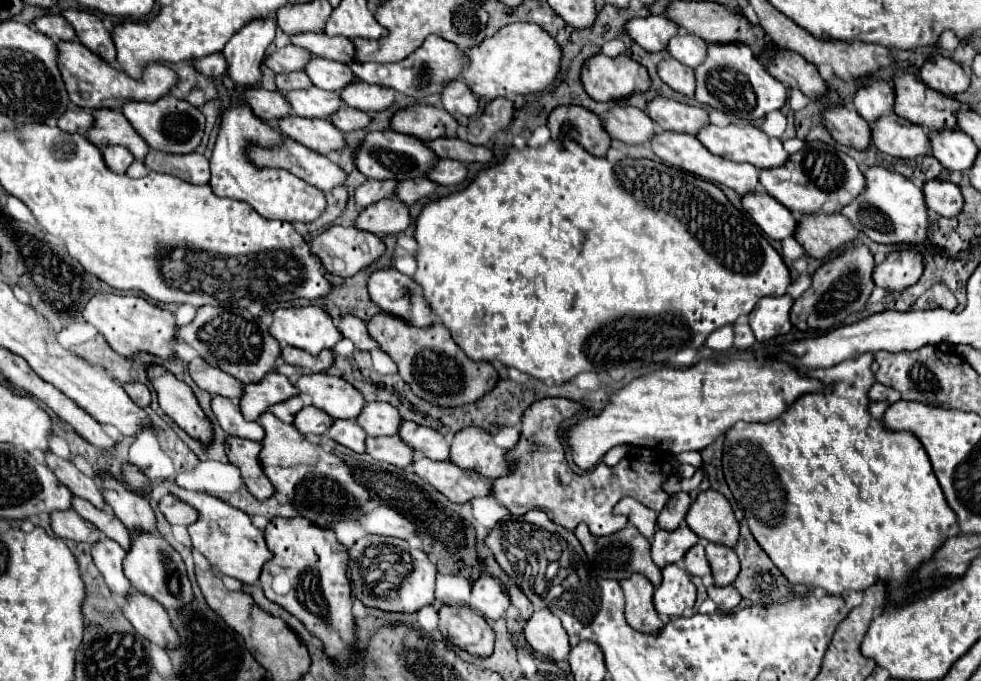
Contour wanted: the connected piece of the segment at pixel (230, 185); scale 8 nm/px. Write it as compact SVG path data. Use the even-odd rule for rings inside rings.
M246 103L232 105L222 115L220 133L214 145L214 153L210 159L210 187L218 197L230 197L238 201L246 201L252 205L254 211L258 211L266 219L282 219L282 221L302 221L310 223L318 219L326 209L324 193L312 185L306 185L306 181L300 181L296 175L292 175L286 169L256 169L248 157L246 157L246 145L278 145L280 133L268 127L264 121L260 121Z

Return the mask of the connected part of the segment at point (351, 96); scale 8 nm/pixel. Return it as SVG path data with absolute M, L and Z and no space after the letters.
M354 79L348 87L340 91L340 99L348 107L354 107L366 113L376 113L394 103L394 89L380 87L380 85L368 85L364 81Z

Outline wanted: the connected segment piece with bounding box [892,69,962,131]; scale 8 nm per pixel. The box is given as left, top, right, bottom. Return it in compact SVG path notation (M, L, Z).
M896 71L894 77L894 89L896 89L896 115L922 125L928 131L940 131L940 129L954 129L956 117L954 113L962 107L958 101L936 93L934 89L928 89L918 77L910 71Z

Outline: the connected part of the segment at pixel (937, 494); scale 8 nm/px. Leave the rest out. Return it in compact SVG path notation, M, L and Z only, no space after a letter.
M864 353L856 359L842 361L834 367L806 369L806 373L812 373L812 377L820 377L820 381L832 381L836 389L828 389L828 393L806 393L804 397L800 397L800 401L796 401L796 405L792 405L792 409L788 409L788 413L782 413L776 421L732 425L732 429L728 429L726 433L726 441L722 449L724 453L722 471L738 507L744 511L744 517L750 525L754 539L760 543L760 547L768 553L772 563L782 571L782 575L790 583L804 583L810 587L822 587L830 595L844 595L848 591L864 591L870 585L874 585L878 579L884 579L890 585L890 599L900 599L900 597L910 597L916 591L924 589L922 583L912 583L910 577L920 567L920 563L928 561L934 555L934 551L944 543L946 533L956 525L956 515L952 513L952 509L948 507L942 495L942 489L932 471L928 453L924 451L920 439L908 431L892 431L882 421L874 419L868 413L868 403L870 403L868 389L874 383L874 375L870 371L872 361L874 361L872 355Z

